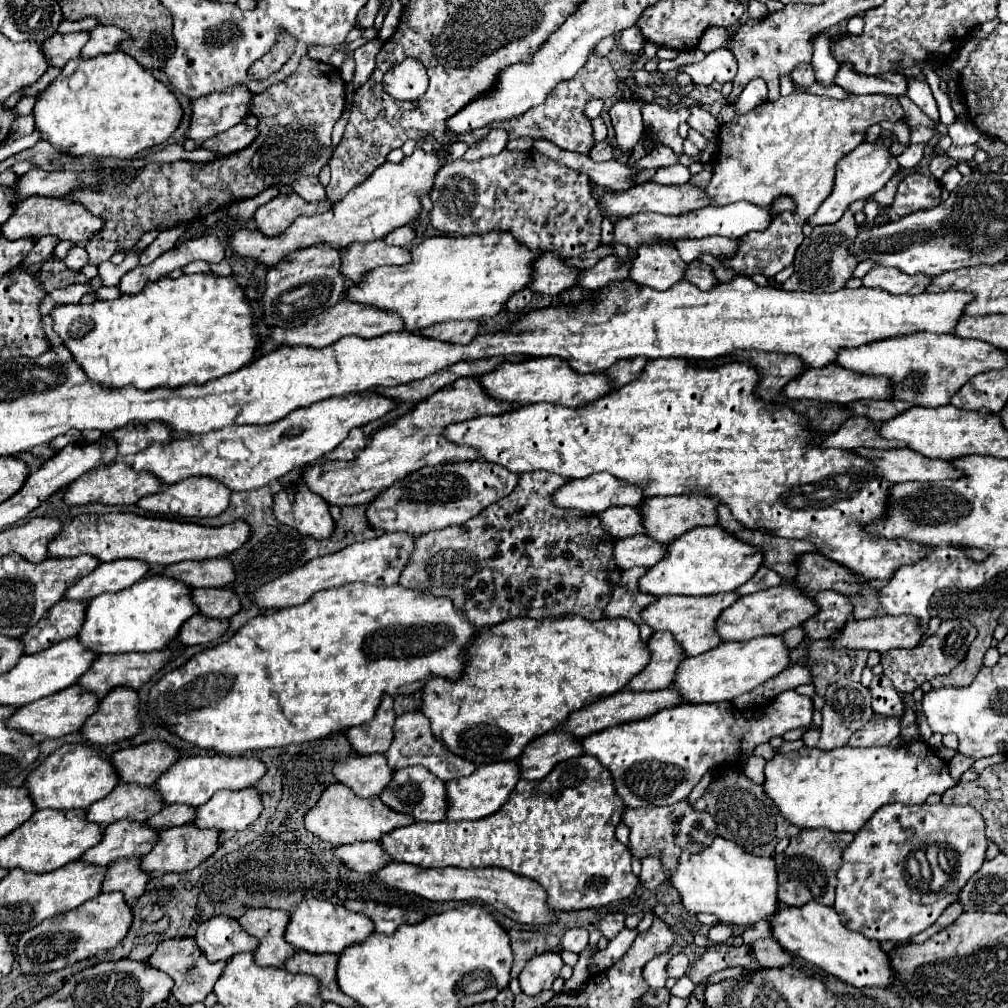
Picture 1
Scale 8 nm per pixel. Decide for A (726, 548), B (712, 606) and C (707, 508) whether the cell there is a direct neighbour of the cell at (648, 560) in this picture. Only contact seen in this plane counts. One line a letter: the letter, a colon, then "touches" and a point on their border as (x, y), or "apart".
A: touches (659, 559)
B: apart
C: touches (654, 539)

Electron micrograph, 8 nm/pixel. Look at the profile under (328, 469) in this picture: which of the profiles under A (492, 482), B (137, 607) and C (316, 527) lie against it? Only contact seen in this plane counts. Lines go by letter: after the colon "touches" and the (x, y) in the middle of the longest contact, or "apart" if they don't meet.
A: touches (419, 469)
B: apart
C: touches (316, 493)

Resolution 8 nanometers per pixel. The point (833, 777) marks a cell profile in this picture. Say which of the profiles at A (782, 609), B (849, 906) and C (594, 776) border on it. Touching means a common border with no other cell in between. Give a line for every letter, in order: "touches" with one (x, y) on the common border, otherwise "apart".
A: apart
B: touches (885, 805)
C: apart

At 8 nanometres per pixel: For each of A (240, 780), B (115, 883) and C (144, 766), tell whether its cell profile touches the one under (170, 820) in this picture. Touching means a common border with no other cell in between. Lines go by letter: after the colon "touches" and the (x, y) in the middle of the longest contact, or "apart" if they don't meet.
A: touches (181, 803)
B: apart
C: apart

